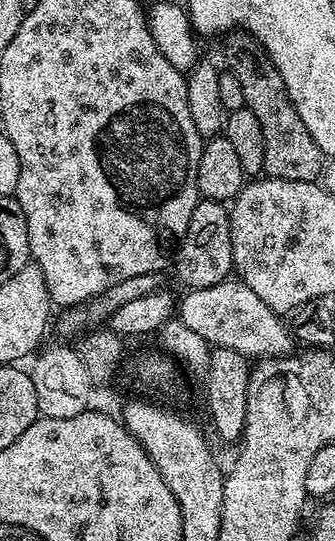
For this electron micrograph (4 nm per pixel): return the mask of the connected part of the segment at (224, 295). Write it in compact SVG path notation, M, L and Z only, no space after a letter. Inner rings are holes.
M227 278L216 286L192 288L187 296L177 301L176 316L181 324L188 326L192 334L200 334L206 343L215 348L236 350L247 358L288 356L295 351L296 340L291 329L282 325L283 317L274 312L254 291L240 279Z

